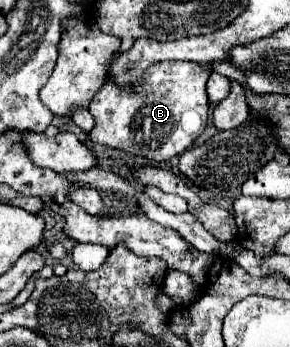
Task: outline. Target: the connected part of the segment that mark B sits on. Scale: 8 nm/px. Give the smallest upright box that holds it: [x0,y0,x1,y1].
[89,62,211,162]

